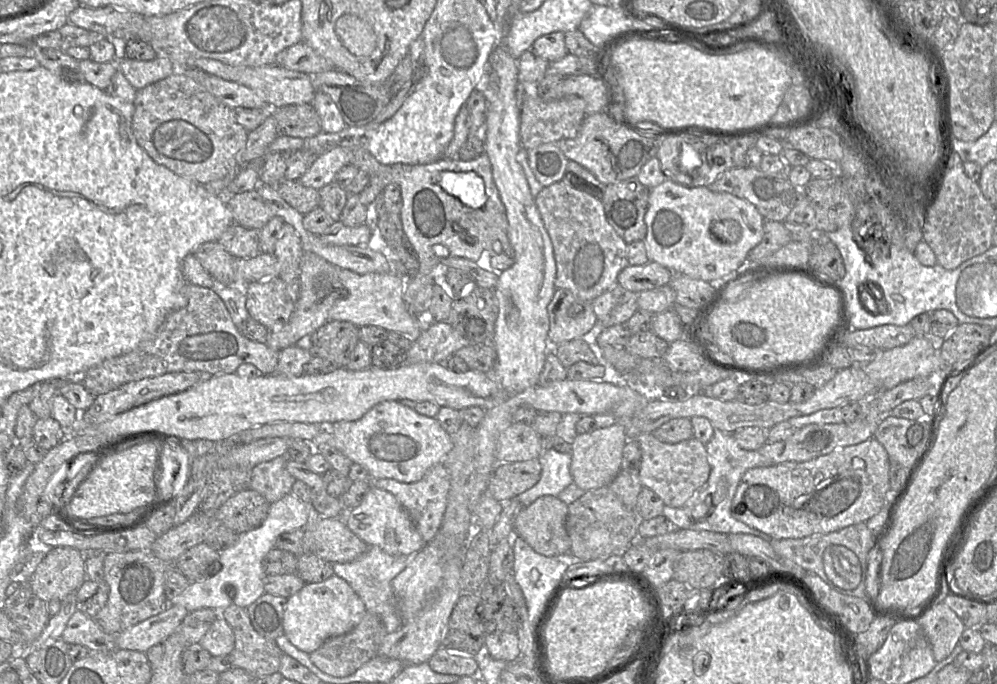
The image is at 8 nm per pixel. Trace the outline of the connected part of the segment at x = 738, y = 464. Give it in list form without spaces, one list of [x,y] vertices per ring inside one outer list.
[[[714,428],[712,438],[705,446],[710,465],[709,478],[682,506],[673,508],[664,505],[662,515],[668,520],[671,528],[704,530],[724,534],[743,533],[754,535],[766,541],[774,539],[735,519],[730,512],[732,499],[744,473],[754,467],[774,465],[772,461],[763,456],[759,450],[741,448],[735,440],[733,432],[729,431]]]

